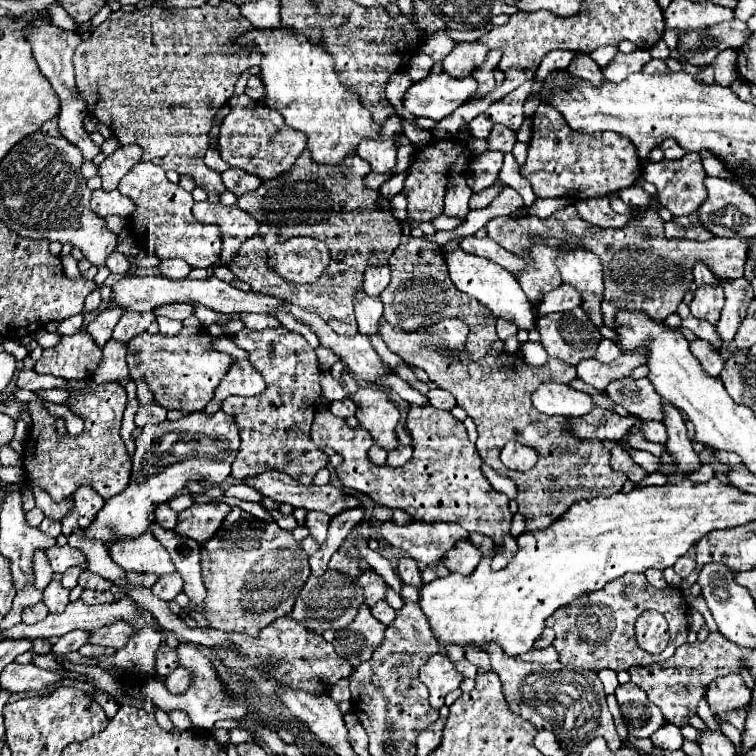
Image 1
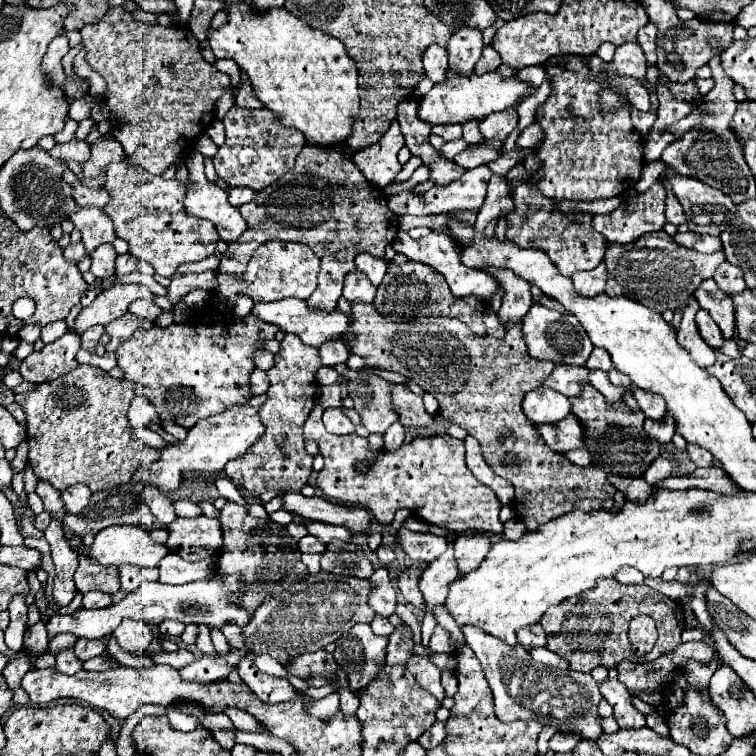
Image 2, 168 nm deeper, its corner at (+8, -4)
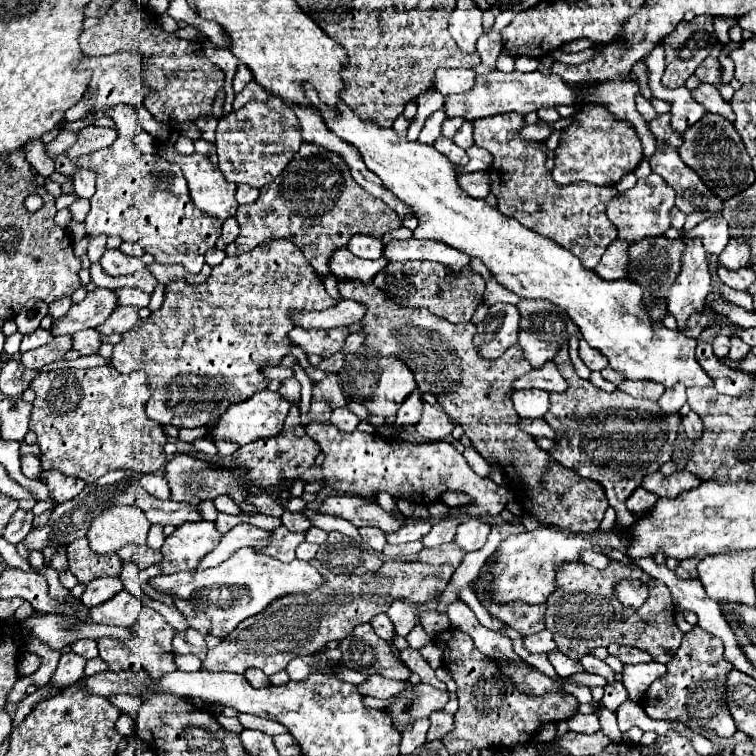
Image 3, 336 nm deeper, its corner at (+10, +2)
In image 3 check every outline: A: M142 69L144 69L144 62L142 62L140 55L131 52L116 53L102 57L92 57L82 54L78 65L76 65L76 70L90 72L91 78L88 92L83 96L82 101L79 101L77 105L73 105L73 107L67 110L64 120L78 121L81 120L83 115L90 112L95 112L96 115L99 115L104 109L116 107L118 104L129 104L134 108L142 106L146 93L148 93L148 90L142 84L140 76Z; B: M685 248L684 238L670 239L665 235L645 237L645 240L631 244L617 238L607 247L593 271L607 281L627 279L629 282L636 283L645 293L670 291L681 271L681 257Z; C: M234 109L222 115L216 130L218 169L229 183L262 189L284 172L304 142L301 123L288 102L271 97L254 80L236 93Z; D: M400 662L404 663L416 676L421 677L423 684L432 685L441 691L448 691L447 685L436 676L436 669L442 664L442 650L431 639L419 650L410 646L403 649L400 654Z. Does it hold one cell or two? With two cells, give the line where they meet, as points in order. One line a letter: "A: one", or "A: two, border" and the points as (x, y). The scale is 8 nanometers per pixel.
A: one
B: two, border (629, 244), (627, 261), (624, 278)
C: two, border (271, 97), (263, 101), (250, 101), (234, 109)
D: two, border (418, 650), (426, 662), (435, 670)

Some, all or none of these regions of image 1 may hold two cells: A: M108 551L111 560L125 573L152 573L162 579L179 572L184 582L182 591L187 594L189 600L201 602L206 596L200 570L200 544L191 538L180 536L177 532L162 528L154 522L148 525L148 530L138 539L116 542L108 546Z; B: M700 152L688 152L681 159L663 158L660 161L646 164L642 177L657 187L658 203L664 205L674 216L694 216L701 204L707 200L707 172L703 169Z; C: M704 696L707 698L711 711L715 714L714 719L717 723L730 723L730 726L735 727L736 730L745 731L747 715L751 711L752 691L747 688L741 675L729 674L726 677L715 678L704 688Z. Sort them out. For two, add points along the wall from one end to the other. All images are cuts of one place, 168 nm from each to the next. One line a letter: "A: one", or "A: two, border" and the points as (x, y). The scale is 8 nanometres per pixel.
A: two, border (147, 530), (166, 550), (176, 571)
B: one
C: two, border (749, 704), (747, 703), (742, 707), (715, 714)

